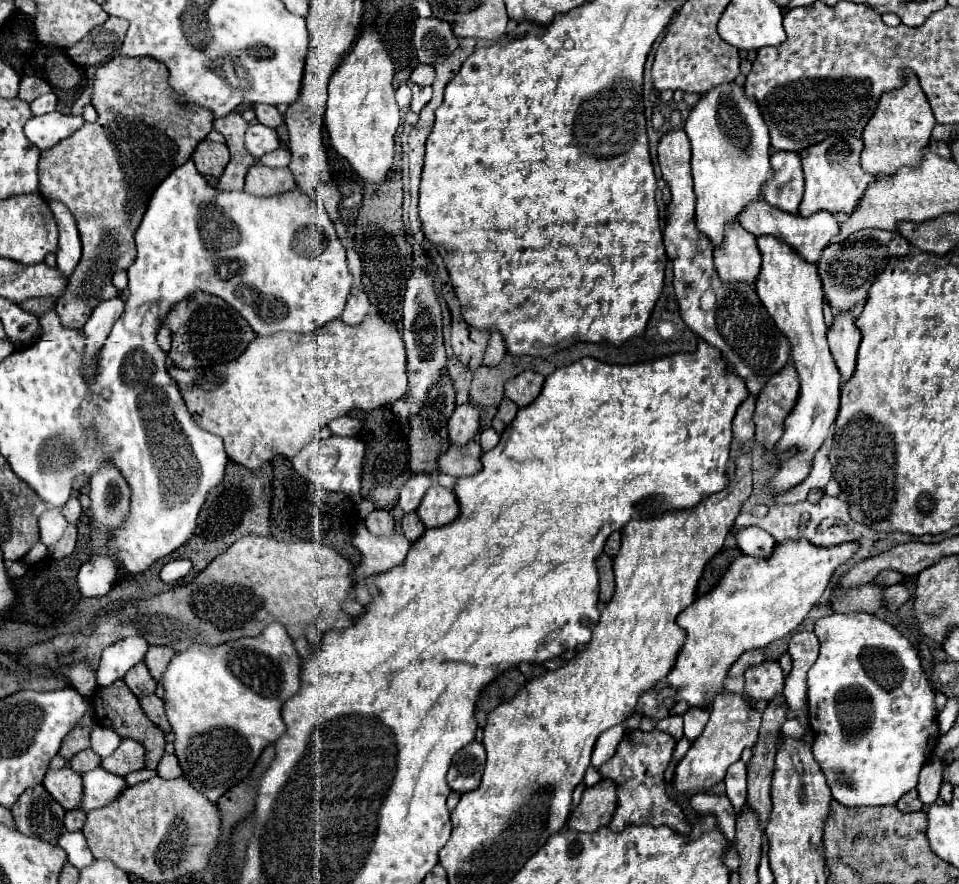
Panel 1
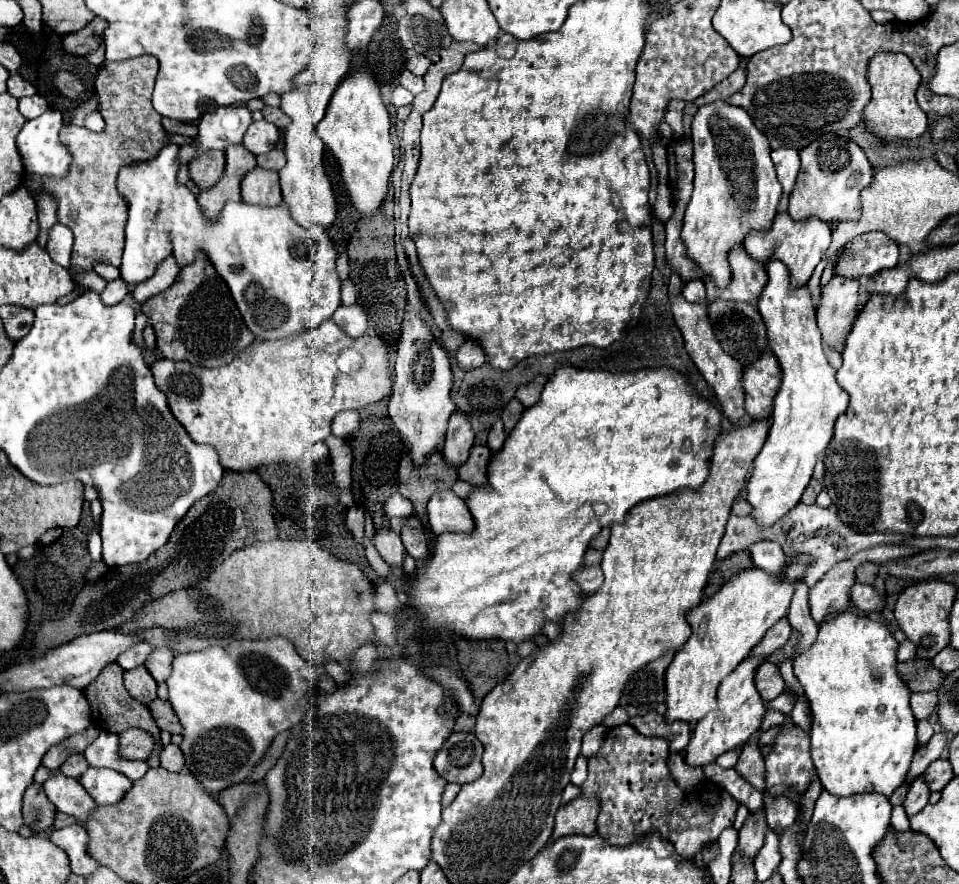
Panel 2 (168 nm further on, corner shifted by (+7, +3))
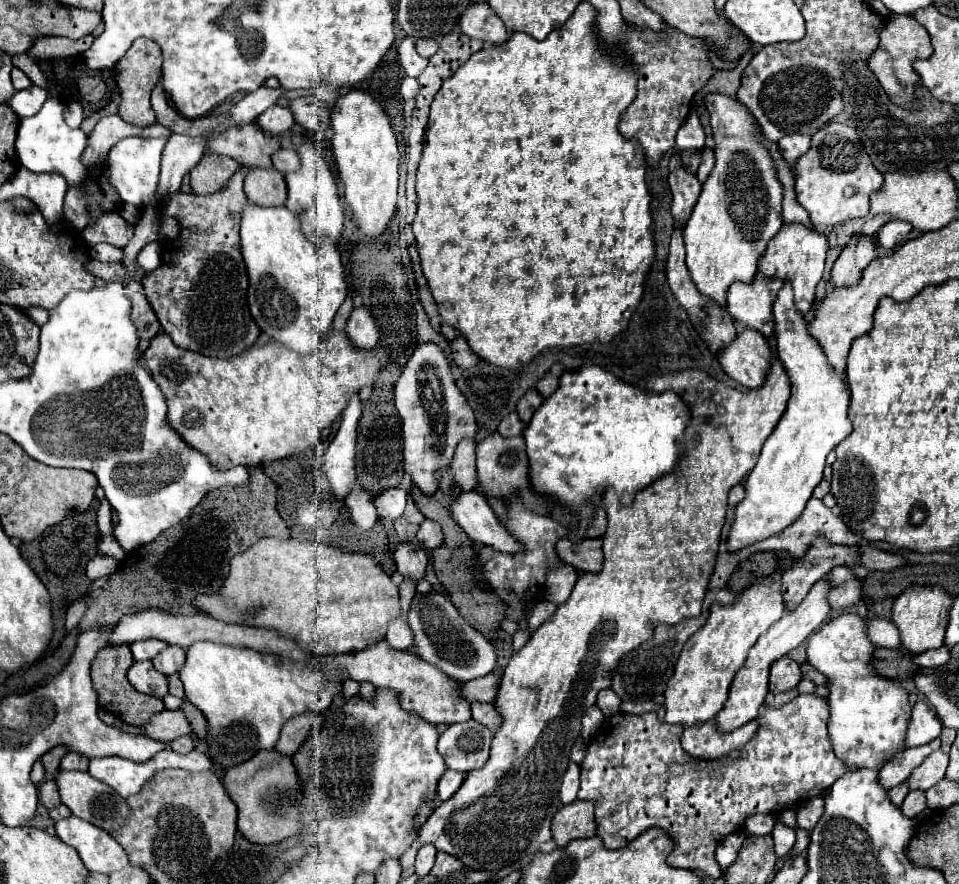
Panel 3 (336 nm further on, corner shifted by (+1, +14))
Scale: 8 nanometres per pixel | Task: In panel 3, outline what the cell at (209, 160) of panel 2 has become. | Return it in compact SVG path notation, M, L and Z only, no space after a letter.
M204 154L198 166L190 172L190 186L194 194L214 194L220 192L232 174L240 168L232 158L222 158L216 154Z

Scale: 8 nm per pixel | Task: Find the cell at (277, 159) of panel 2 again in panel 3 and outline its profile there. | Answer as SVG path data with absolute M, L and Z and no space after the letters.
M280 148L278 152L274 152L272 156L272 162L274 162L274 168L282 174L288 174L288 172L294 172L300 168L300 158L294 150L284 150Z

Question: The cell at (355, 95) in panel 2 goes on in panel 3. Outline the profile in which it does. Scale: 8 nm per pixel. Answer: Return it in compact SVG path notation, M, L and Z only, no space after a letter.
M362 90L338 98L332 114L332 152L338 176L344 184L344 198L354 212L356 226L364 240L376 240L392 220L398 202L398 144L382 106Z

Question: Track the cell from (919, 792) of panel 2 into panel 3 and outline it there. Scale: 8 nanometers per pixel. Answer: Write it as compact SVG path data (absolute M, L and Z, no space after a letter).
M922 790L908 792L908 796L906 796L904 804L900 806L900 810L902 810L902 814L904 814L906 818L914 818L914 816L922 814L922 812L924 812L924 808L926 808L926 796L924 796L924 792L922 792Z

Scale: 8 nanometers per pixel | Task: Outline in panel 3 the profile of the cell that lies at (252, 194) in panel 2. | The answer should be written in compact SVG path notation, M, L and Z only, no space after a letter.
M274 168L248 170L244 178L244 192L248 200L258 206L284 206L288 198L284 176Z

